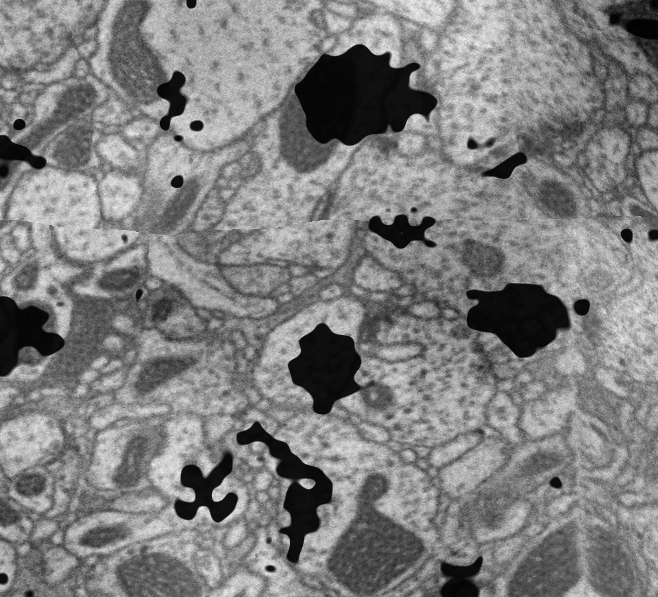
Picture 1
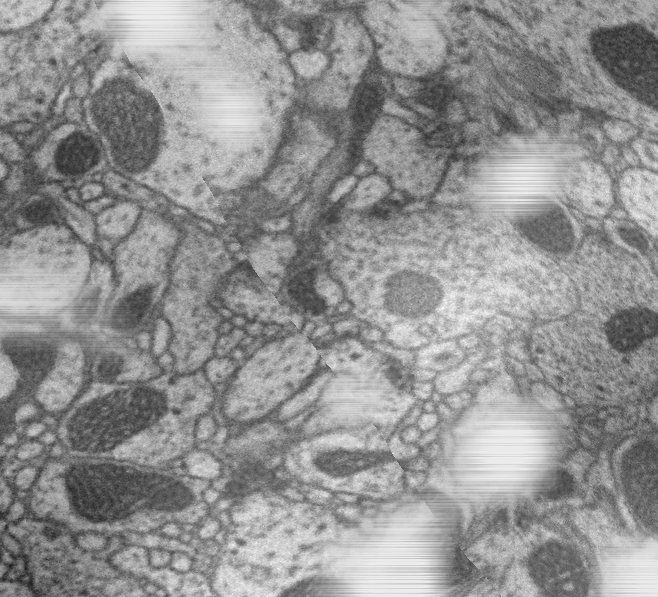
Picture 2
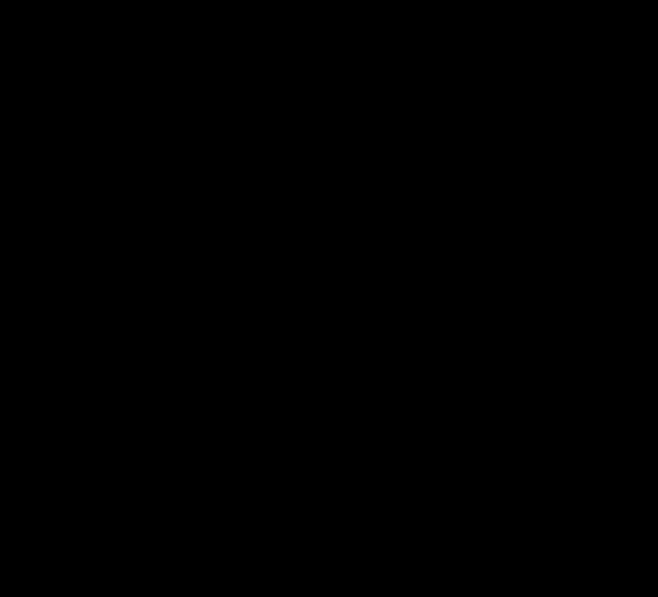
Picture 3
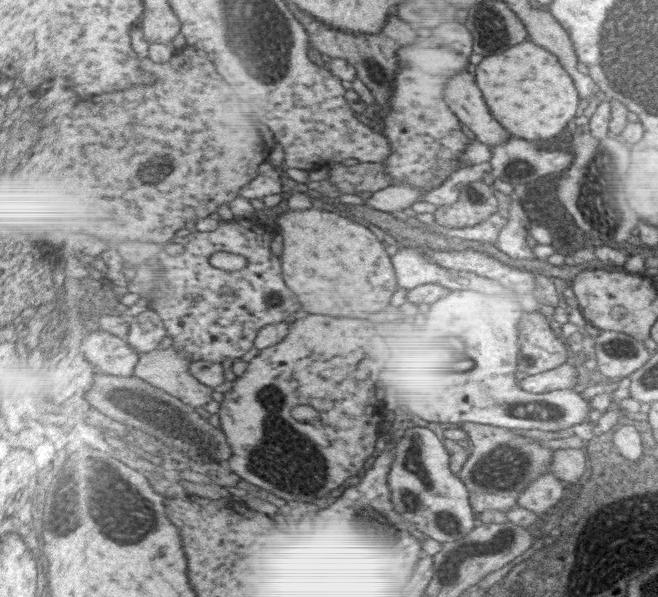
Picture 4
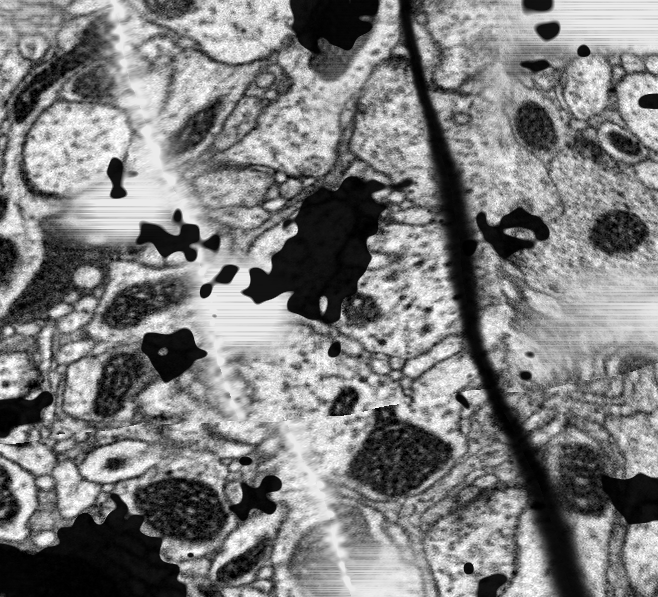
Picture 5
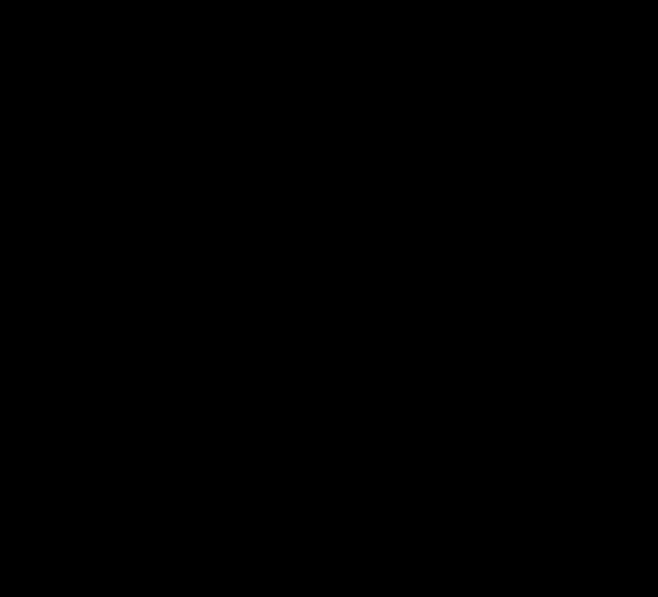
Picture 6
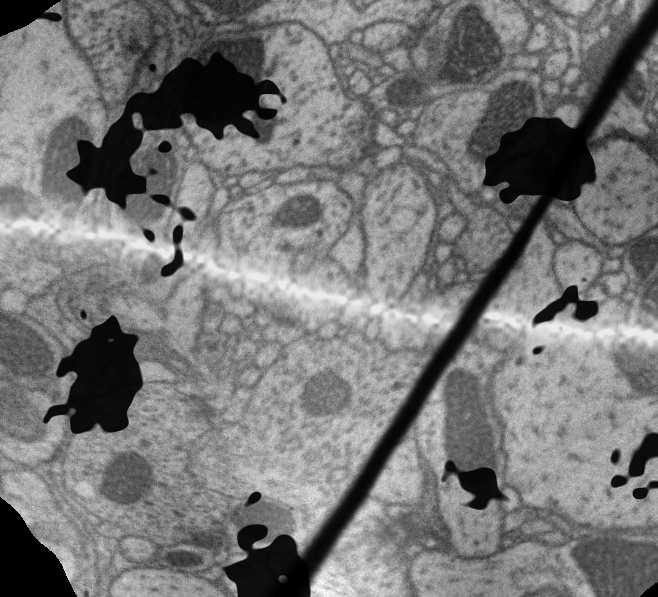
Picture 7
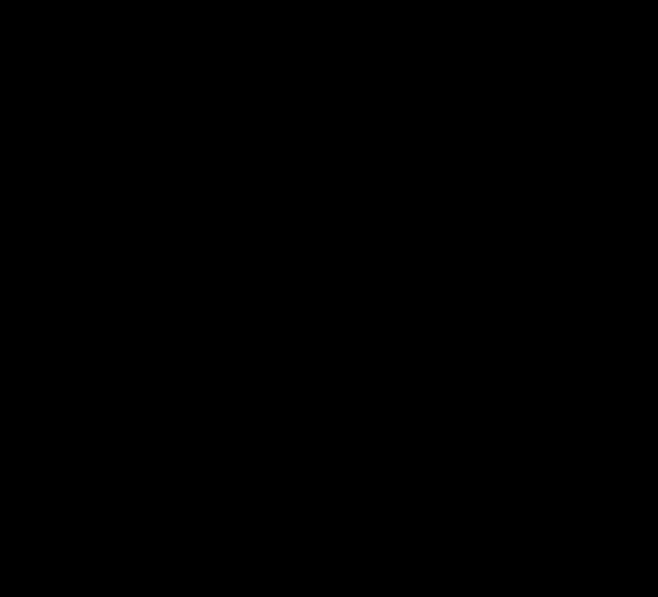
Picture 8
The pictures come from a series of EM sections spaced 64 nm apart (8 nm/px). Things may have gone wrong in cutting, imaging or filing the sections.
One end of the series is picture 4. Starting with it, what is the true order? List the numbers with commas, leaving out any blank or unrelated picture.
4, 1, 5, 7, 2

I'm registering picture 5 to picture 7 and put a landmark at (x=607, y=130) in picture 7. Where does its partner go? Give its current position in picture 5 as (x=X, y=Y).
(x=40, y=200)

